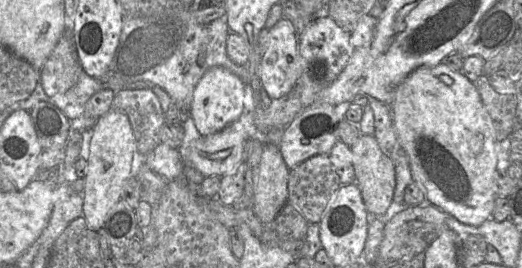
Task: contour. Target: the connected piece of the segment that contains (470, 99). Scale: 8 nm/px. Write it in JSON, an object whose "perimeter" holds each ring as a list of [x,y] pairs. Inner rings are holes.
{"perimeter":[[[444,62],[423,66],[395,88],[390,107],[413,180],[423,189],[429,203],[467,225],[480,226],[490,219],[502,146],[475,84]]]}

